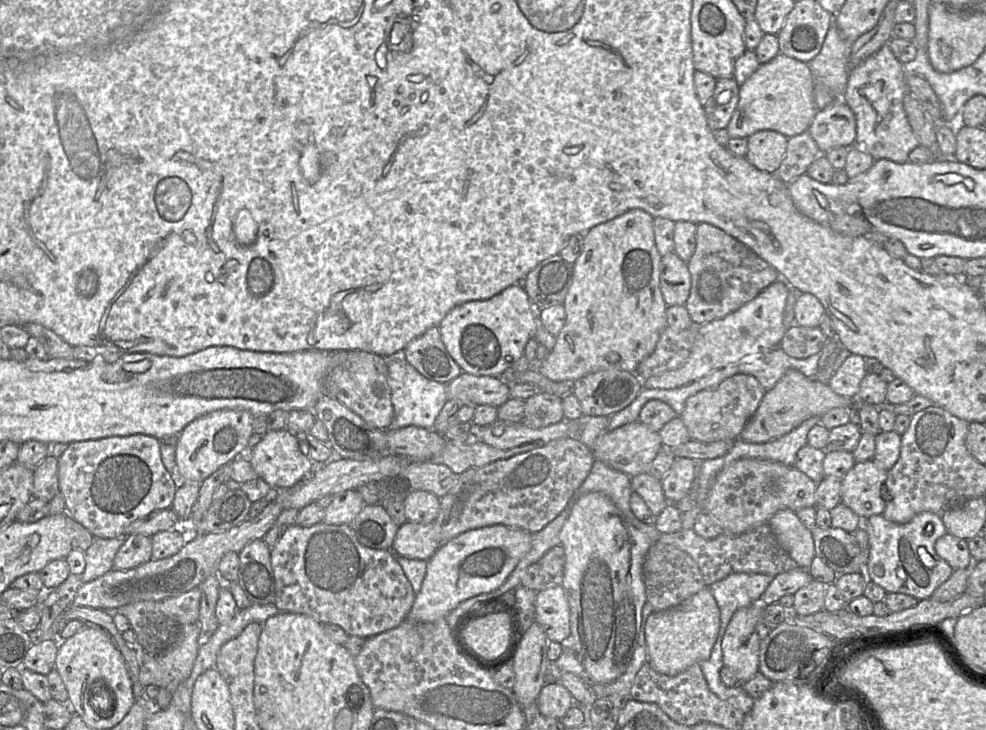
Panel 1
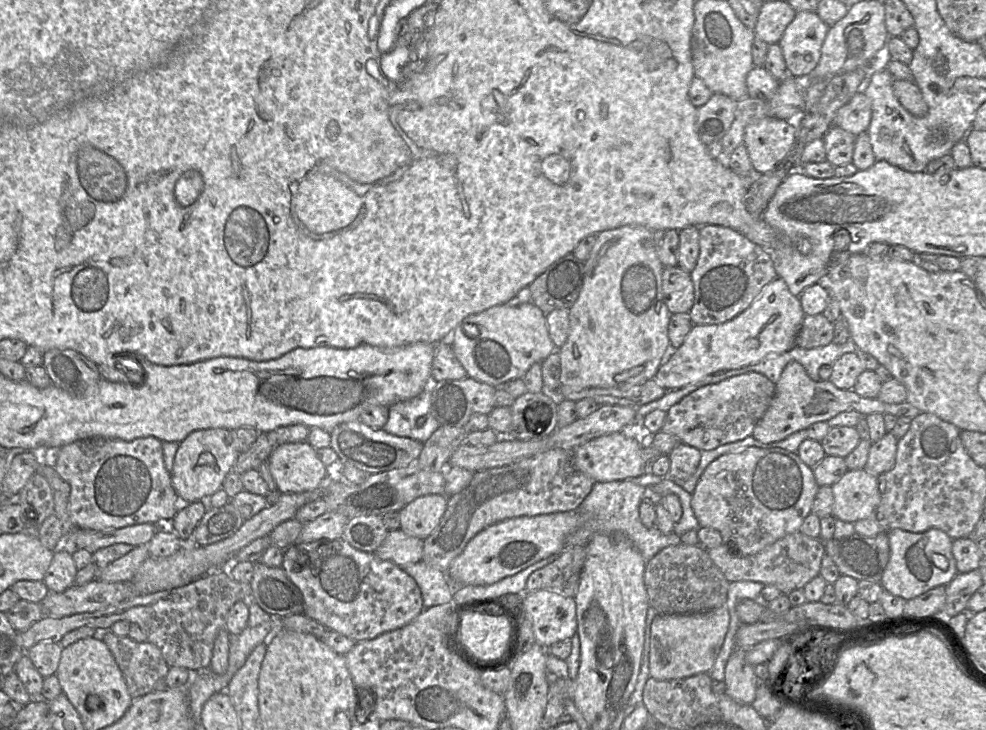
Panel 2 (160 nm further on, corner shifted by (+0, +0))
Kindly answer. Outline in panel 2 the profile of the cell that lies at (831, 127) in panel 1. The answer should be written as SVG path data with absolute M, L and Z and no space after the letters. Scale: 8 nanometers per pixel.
M856 92L836 113L833 125L854 136L866 132L872 115L870 99L863 92Z

